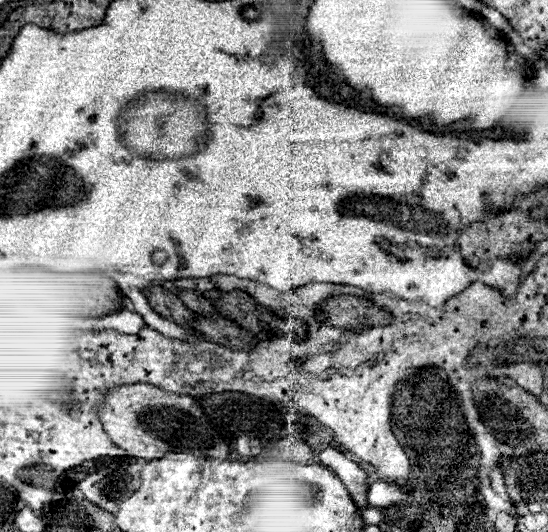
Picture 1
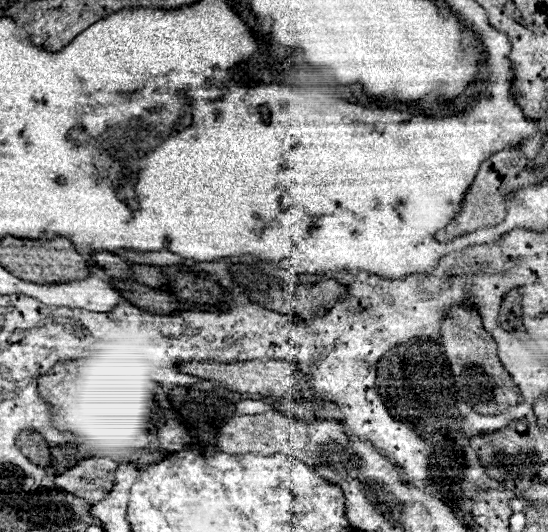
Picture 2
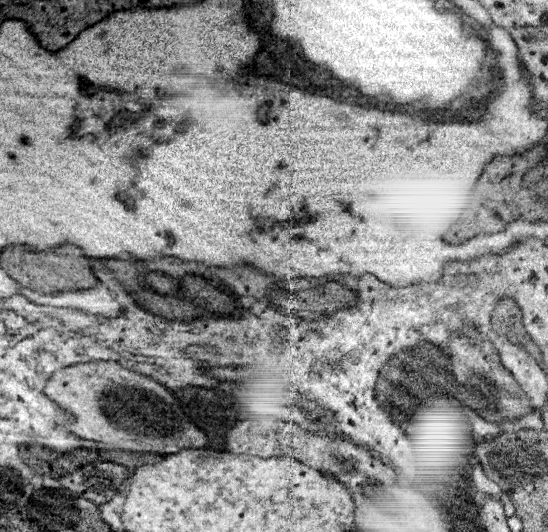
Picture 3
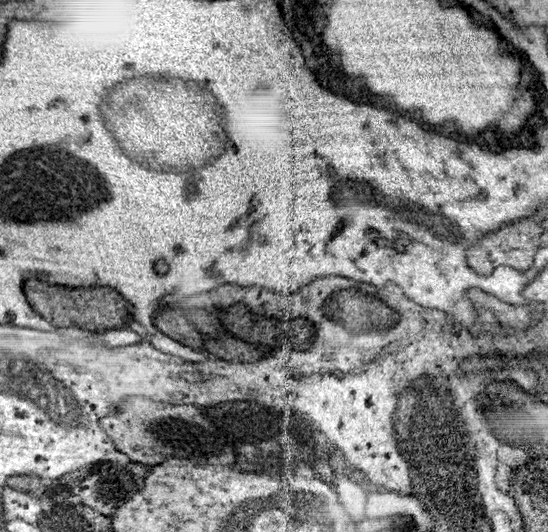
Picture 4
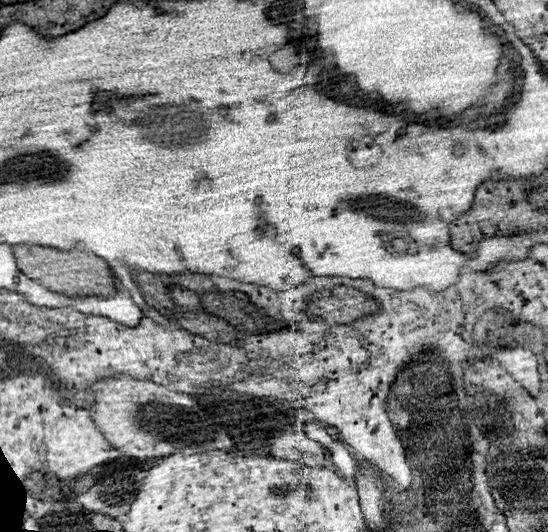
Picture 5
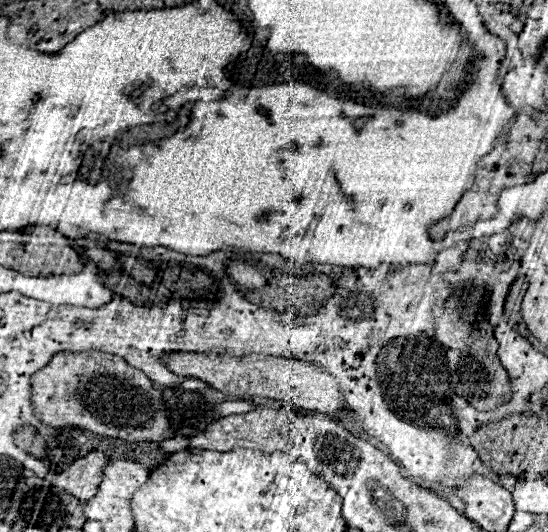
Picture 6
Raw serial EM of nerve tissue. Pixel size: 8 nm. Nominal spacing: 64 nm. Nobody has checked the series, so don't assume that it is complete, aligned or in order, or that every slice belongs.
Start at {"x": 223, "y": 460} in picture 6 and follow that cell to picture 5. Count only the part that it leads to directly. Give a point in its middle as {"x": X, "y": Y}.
{"x": 274, "y": 528}

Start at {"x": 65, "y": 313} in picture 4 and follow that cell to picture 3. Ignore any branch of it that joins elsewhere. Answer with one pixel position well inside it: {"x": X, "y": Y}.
{"x": 67, "y": 268}

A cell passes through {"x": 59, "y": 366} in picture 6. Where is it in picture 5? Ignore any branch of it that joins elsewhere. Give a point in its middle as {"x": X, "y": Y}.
{"x": 151, "y": 421}

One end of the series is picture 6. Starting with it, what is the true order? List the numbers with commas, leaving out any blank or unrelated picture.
6, 2, 3, 5, 1, 4

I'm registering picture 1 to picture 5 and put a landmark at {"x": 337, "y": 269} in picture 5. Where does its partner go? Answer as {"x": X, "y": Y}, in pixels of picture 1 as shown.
{"x": 340, "y": 274}

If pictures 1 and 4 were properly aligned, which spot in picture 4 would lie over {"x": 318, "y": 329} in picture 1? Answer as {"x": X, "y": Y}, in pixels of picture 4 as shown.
{"x": 314, "y": 327}

